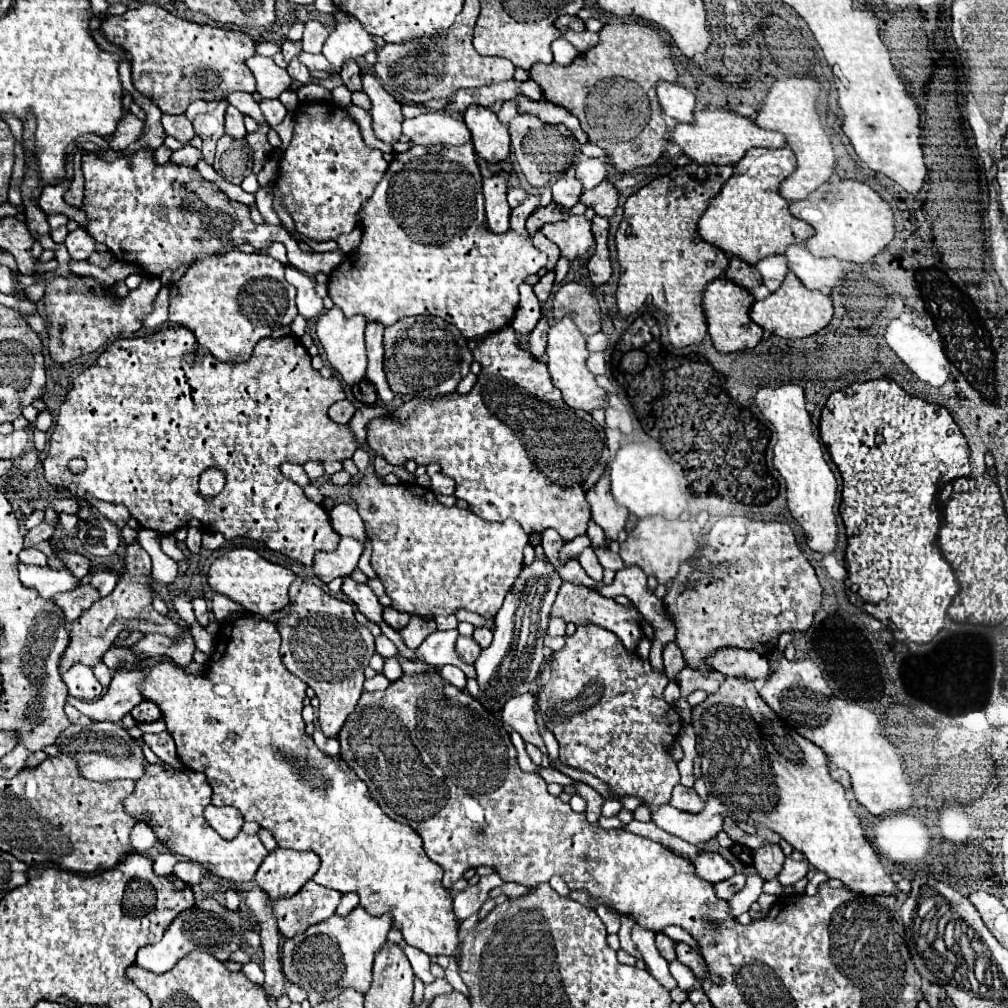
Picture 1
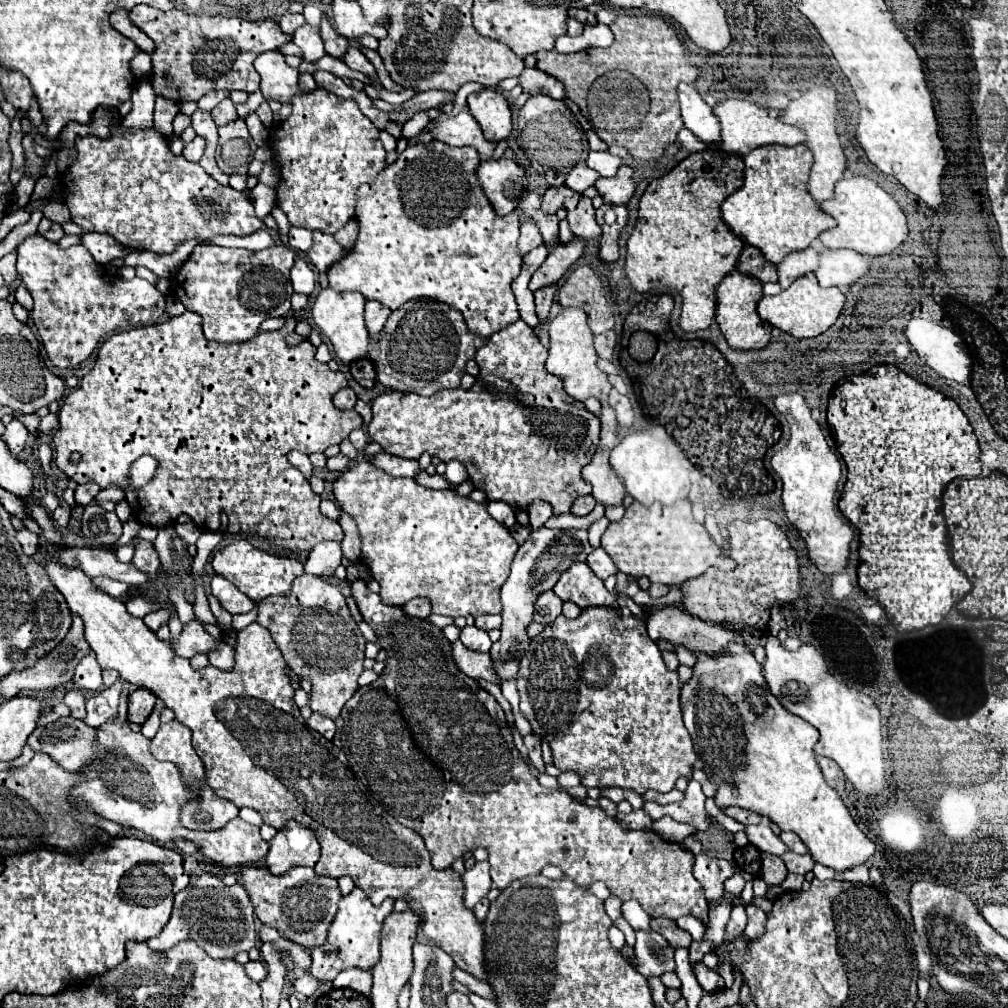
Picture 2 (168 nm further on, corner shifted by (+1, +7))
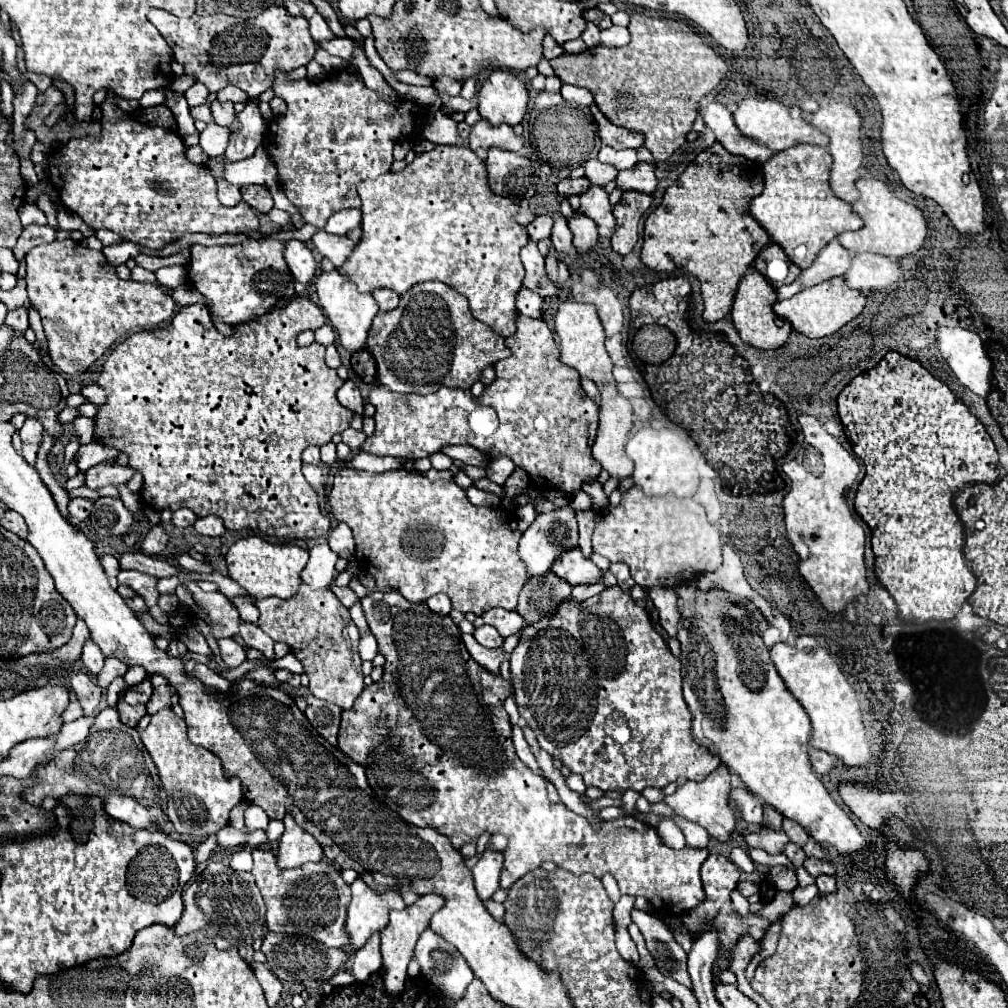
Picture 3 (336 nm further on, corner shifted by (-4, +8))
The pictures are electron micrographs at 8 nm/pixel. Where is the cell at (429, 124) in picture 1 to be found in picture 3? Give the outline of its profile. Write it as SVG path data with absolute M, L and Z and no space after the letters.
M479 119L469 133L469 147L475 149L503 149L503 151L519 151L523 149L525 141L523 137L517 137L513 133L513 127L501 125L501 127L491 127L485 119Z

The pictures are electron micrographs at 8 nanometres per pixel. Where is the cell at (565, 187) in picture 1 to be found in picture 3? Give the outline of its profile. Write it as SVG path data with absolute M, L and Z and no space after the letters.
M589 159L585 163L585 177L591 181L591 185L607 185L617 177L617 169L613 165L605 165L599 159Z

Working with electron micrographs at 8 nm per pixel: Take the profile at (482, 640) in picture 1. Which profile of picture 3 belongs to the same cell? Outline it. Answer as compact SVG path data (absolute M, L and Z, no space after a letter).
M489 609L483 615L483 623L493 625L501 637L509 637L523 629L523 617L517 611L505 611L505 609Z

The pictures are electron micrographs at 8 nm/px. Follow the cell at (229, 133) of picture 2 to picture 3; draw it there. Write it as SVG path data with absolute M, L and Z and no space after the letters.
M247 103L245 109L237 115L239 129L229 135L229 145L225 149L225 161L243 161L249 159L257 147L263 143L263 133L267 129L265 121L255 103Z

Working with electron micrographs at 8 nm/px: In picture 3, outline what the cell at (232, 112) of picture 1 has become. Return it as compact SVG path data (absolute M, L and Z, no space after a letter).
M213 101L211 103L211 111L213 111L213 121L217 125L223 125L223 127L229 127L235 119L235 109L233 109L233 103L219 103L219 101Z

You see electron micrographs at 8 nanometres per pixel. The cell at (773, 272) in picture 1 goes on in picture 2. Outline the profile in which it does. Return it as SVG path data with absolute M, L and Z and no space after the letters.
M810 246L796 254L788 254L784 258L784 262L778 264L778 284L786 290L796 278L800 278L808 272L816 272L818 256L820 256L820 248L816 248L816 246Z

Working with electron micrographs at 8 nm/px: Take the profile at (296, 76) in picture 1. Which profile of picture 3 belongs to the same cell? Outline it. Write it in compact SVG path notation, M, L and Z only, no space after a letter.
M315 13L315 15L309 19L309 31L311 31L311 37L313 37L313 41L315 41L317 45L319 45L319 43L323 43L323 41L333 39L331 29L327 27L325 19L323 19L319 13Z

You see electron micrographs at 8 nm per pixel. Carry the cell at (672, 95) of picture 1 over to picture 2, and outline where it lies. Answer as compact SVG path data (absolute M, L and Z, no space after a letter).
M680 84L678 100L682 106L684 126L692 130L706 144L718 144L720 142L720 122L714 110L696 92L696 88L690 84Z

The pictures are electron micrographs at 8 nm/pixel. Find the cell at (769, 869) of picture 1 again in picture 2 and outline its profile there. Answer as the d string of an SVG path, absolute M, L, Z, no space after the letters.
M768 854L762 862L762 878L768 886L778 886L786 880L788 876L788 870L784 866L784 862L778 858L778 856L772 856Z

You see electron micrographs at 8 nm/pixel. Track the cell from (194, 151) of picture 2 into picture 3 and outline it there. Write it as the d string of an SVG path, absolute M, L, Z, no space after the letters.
M209 123L205 127L205 131L201 131L201 143L199 147L203 149L203 153L211 159L221 157L225 153L225 145L229 139L229 129L217 125L217 123Z

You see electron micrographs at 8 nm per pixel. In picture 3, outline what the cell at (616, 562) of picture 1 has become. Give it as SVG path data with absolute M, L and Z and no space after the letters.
M563 507L559 511L537 515L537 519L529 525L529 529L523 533L519 541L519 557L527 567L527 575L537 577L537 575L549 573L559 555L577 547L579 547L579 531L577 531L575 513L571 507Z

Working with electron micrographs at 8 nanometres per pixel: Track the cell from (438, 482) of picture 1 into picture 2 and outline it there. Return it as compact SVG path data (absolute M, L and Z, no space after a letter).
M450 460L450 462L446 462L446 478L452 484L462 484L464 480L468 480L468 472L466 472L464 464L460 464L458 460Z

